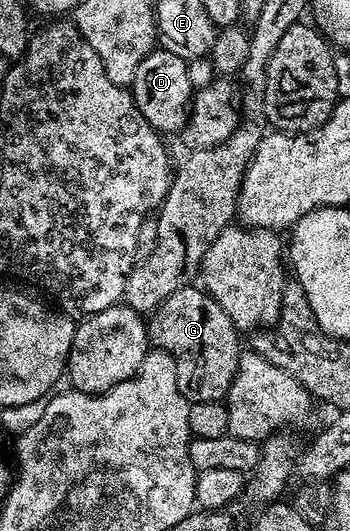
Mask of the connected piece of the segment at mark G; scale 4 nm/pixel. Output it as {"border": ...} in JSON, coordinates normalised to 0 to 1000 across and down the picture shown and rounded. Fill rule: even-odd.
{"border":[[[520,539],[500,546],[423,597],[426,638],[440,657],[494,672],[500,704],[511,719],[511,742],[543,761],[640,755],[654,744],[666,708],[694,650],[677,642],[683,620],[637,591],[637,576],[614,569],[571,540]]]}

